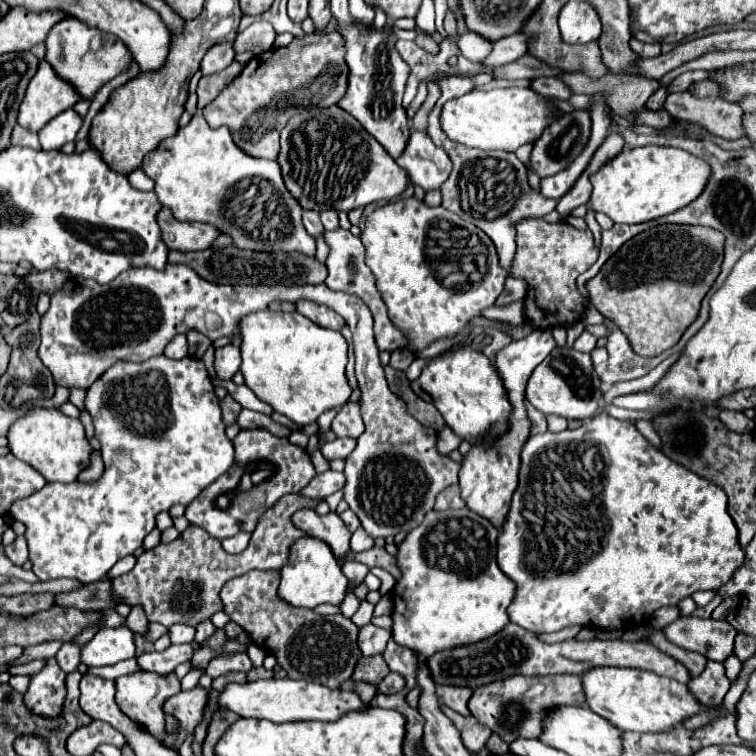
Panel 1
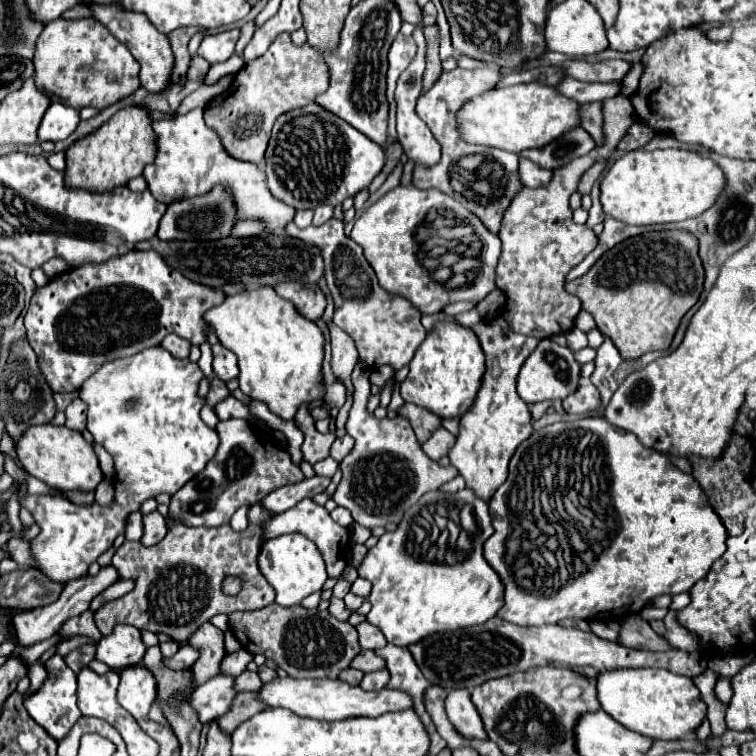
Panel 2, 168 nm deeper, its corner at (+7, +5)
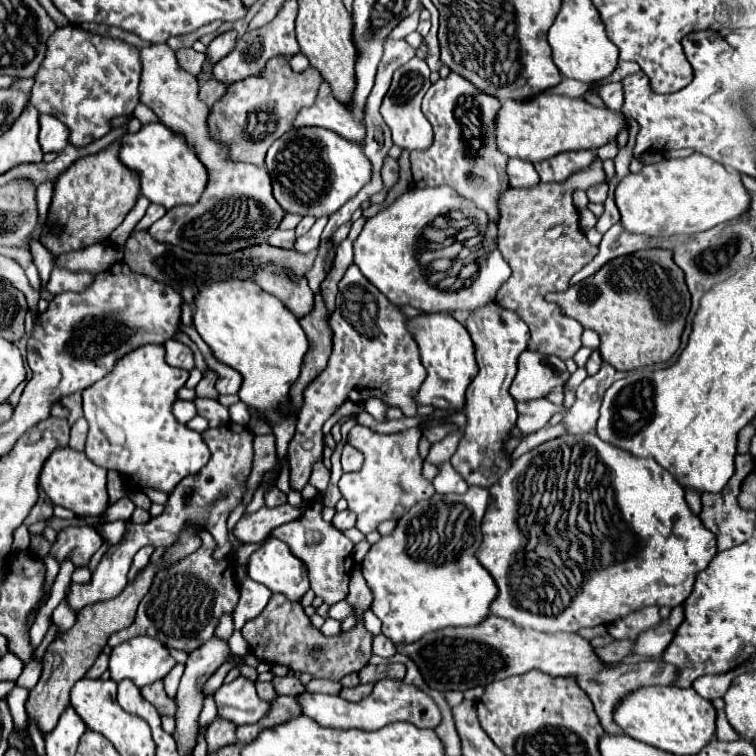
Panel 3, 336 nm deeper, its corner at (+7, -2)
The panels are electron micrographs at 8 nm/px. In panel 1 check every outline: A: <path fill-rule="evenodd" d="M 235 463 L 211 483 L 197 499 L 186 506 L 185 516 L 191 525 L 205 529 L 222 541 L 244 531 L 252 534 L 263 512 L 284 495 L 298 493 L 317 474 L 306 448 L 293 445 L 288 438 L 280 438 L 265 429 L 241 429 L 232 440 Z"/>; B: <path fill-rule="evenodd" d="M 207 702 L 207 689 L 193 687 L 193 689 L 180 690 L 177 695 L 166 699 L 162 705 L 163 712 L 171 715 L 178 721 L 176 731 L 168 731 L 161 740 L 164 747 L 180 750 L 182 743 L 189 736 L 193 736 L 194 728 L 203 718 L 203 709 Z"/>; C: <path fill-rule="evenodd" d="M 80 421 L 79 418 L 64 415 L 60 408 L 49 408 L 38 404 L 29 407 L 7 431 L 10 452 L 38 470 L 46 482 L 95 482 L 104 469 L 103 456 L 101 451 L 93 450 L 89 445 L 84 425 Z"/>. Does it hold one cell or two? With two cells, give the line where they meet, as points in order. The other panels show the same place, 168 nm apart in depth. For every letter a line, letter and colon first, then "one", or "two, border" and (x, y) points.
A: one
B: one
C: two, border (92, 449), (89, 453), (87, 464), (77, 475), (77, 481)

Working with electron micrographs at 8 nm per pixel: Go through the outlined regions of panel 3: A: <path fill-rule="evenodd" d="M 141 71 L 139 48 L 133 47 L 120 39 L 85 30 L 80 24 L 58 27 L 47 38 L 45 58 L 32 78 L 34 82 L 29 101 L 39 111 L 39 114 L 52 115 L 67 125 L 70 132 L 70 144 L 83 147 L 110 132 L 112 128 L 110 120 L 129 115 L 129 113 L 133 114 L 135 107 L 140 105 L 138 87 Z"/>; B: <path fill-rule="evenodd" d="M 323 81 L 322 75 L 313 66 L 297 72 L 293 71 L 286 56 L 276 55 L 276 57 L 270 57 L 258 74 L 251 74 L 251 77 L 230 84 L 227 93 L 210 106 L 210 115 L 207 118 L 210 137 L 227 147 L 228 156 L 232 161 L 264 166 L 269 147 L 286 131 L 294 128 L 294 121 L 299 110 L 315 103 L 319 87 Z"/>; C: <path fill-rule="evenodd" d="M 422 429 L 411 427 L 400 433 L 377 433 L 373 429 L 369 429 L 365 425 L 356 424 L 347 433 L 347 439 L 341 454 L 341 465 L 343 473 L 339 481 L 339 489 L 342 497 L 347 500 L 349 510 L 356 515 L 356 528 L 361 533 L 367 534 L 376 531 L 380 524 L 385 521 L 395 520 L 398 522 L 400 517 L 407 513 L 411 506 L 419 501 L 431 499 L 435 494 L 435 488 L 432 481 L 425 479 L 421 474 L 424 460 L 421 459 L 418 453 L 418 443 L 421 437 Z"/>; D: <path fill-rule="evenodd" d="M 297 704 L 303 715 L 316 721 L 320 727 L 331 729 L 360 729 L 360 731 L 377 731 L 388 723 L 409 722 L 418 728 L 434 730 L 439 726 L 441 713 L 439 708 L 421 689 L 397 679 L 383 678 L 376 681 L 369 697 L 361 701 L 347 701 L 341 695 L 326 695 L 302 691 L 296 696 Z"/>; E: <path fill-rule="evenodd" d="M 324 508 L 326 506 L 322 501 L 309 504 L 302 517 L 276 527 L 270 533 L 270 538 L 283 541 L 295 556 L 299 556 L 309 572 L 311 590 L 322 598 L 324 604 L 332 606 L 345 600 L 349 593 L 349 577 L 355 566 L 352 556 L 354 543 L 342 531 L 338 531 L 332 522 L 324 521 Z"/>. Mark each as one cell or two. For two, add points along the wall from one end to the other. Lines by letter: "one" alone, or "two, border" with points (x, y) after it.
A: one
B: one
C: two, border (347, 444), (351, 444), (362, 454), (363, 461), (357, 470), (345, 472)
D: one
E: one

